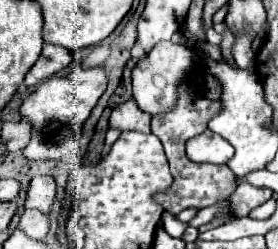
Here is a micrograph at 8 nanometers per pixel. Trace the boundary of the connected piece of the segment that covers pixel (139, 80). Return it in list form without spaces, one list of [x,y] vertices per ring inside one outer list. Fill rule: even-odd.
[[[173,42],[157,44],[133,68],[133,98],[139,104],[139,108],[143,112],[149,112],[151,116],[173,108],[173,104],[177,102],[177,84],[183,80],[189,66],[193,66],[193,60],[195,60],[195,52],[185,48],[183,44],[173,44]]]

